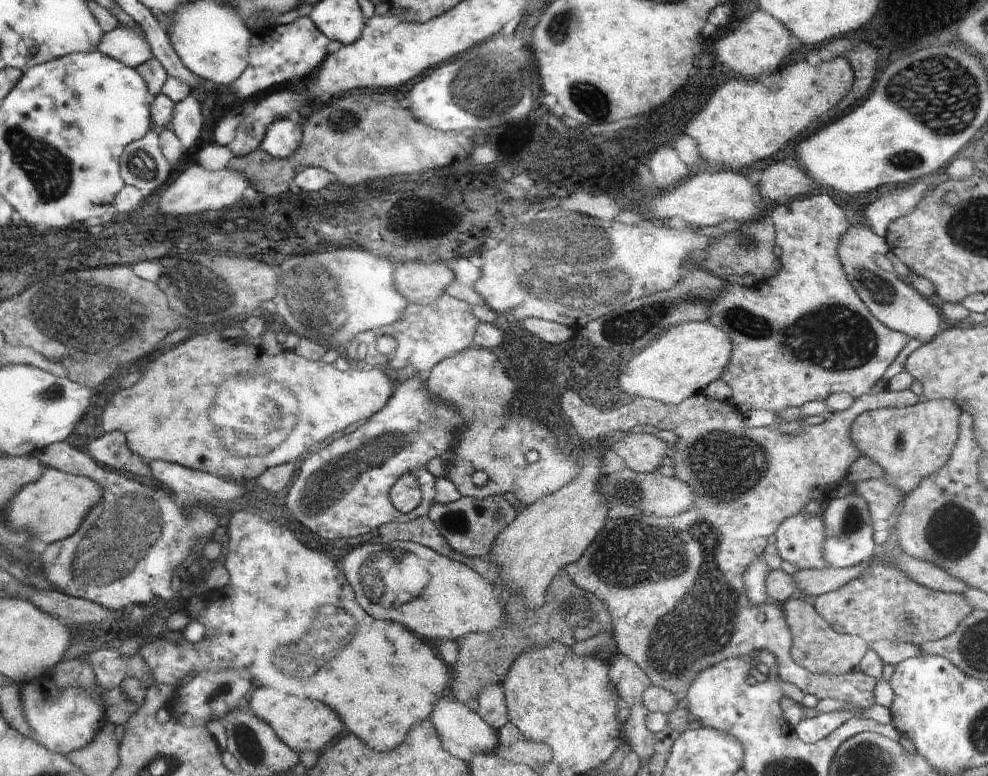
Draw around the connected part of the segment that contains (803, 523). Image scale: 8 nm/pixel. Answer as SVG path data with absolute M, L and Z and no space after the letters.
M797 512L782 521L773 532L778 556L800 570L822 570L829 566L825 559L826 532L823 512Z

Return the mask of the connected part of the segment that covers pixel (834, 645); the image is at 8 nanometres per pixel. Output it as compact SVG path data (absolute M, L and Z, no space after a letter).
M790 596L780 605L793 635L794 662L815 675L843 675L852 671L852 634L839 633L822 618L811 599Z

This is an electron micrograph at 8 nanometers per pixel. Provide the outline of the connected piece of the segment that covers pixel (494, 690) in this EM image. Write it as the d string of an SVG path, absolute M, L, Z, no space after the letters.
M490 685L478 699L475 710L493 729L498 730L509 721L505 691L498 685Z

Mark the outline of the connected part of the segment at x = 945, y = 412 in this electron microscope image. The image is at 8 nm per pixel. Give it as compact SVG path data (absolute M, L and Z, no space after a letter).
M930 399L917 402L907 407L890 407L887 409L872 409L857 417L850 430L850 436L862 456L870 458L871 464L877 469L876 476L897 486L901 496L905 498L925 478L936 474L953 454L957 441L960 439L960 421L963 416L961 407L948 399Z

